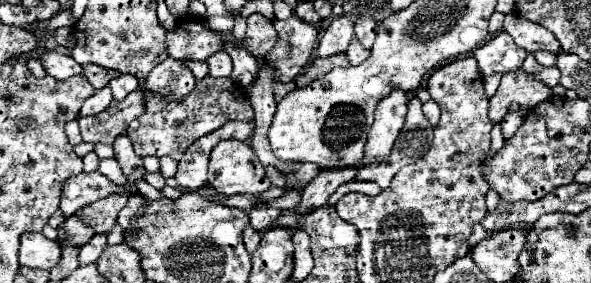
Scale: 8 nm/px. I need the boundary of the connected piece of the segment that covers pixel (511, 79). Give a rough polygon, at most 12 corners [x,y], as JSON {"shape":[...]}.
{"shape":[[522,69],[506,73],[488,119],[502,123],[512,101],[532,109],[546,101],[552,89]]}

